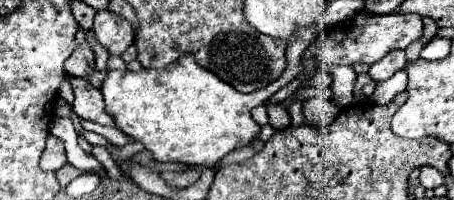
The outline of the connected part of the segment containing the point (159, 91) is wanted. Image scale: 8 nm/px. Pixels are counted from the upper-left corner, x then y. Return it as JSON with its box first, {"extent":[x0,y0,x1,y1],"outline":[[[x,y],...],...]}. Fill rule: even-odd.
{"extent":[101,26,316,167],"outline":[[[314,26],[300,28],[287,47],[285,73],[277,81],[253,93],[235,91],[217,75],[197,65],[193,55],[181,55],[181,59],[163,69],[107,71],[101,83],[105,109],[115,117],[115,125],[123,133],[131,135],[153,153],[155,161],[213,167],[229,151],[241,149],[257,137],[261,127],[251,119],[249,111],[261,105],[303,71],[302,55],[316,36]]]}

